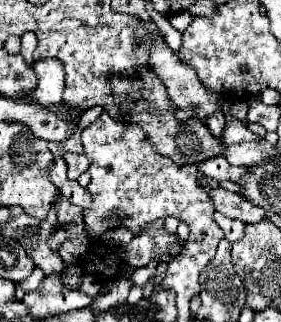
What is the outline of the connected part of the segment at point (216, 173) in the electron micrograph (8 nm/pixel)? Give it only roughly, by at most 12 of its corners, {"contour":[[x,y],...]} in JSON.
{"contour":[[222,155],[198,165],[208,179],[238,181],[246,167],[232,167]]}

